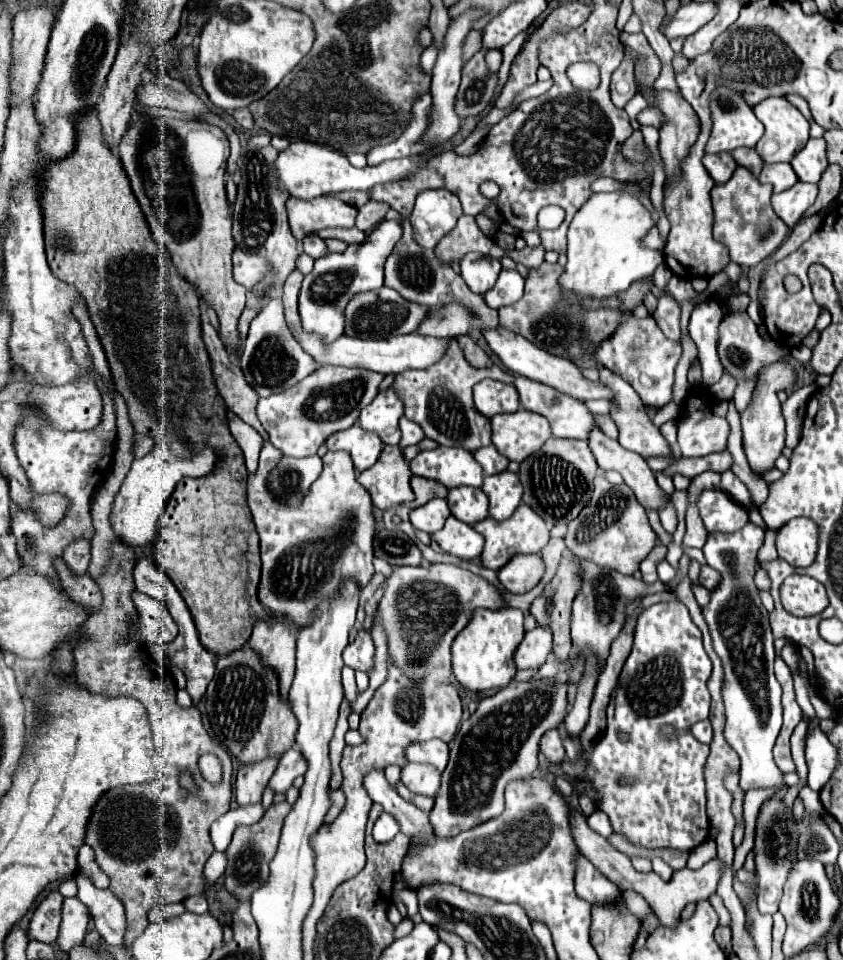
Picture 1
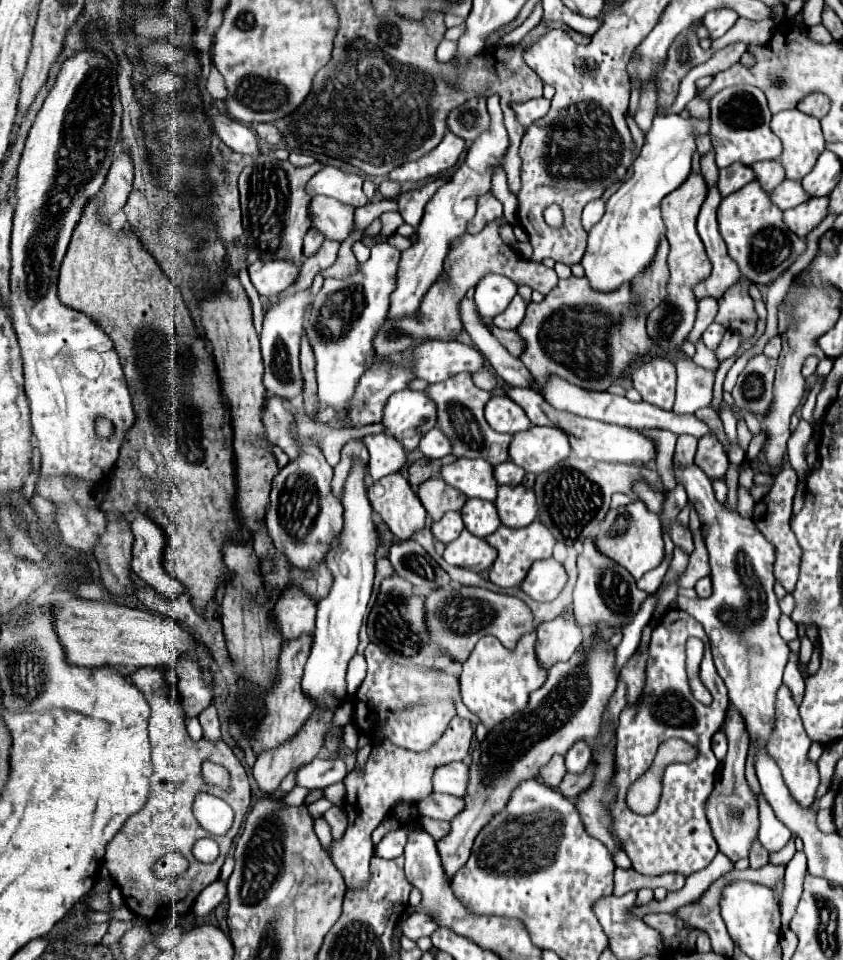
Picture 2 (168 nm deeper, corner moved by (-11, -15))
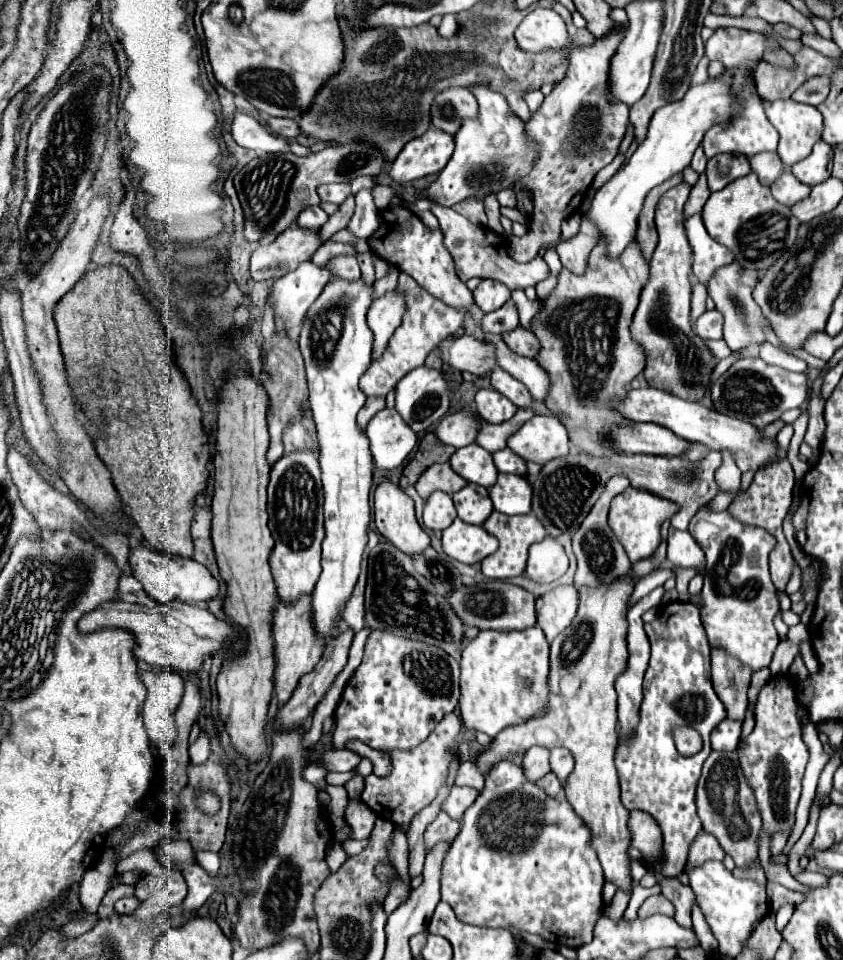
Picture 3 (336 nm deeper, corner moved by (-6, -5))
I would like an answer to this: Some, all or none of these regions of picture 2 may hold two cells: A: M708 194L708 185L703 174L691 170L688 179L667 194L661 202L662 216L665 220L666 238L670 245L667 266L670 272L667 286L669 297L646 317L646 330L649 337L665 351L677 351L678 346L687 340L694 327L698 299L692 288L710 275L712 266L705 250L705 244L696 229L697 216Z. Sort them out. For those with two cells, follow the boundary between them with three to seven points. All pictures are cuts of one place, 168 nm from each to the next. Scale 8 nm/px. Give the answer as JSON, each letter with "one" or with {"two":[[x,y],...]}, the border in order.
{"A":"one"}

